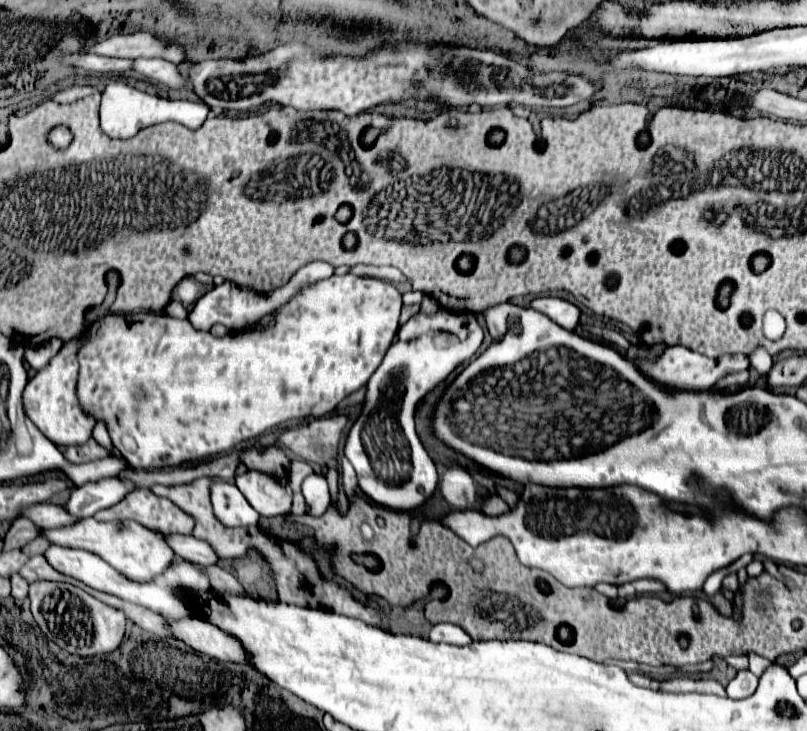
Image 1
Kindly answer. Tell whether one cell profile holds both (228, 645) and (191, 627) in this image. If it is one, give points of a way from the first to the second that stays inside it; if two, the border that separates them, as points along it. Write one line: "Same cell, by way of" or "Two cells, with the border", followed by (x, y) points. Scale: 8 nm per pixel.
Same cell, by way of (211, 628)

